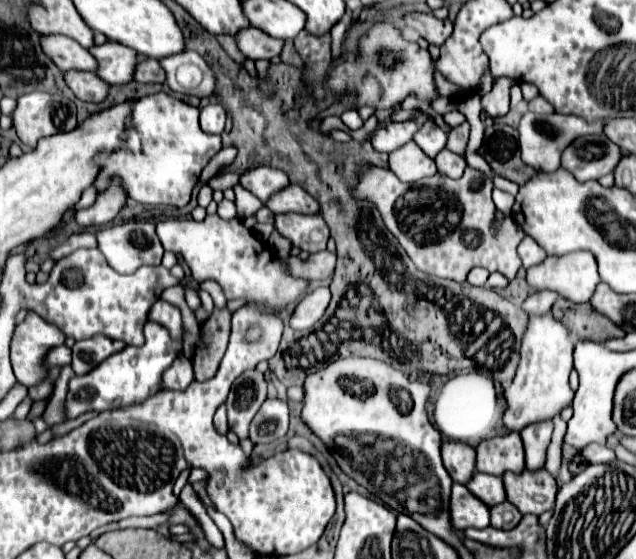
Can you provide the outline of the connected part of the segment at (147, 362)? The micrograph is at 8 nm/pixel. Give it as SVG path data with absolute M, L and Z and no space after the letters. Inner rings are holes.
M146 322L144 336L146 336L144 346L140 348L128 346L122 352L108 356L106 362L100 362L100 366L96 366L96 370L90 370L80 378L70 378L68 396L64 402L66 420L74 420L86 412L104 412L104 410L124 408L124 406L142 402L160 390L162 374L182 352L182 344L178 340L172 340L168 330L156 322Z

